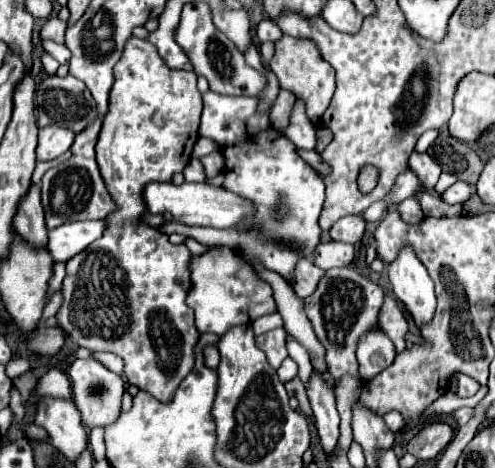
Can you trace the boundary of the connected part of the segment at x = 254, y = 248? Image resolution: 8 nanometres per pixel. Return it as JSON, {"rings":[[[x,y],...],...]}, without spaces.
{"rings":[[[212,91],[204,93],[204,109],[202,109],[202,123],[200,123],[200,135],[208,137],[212,141],[216,141],[226,157],[226,181],[224,181],[224,189],[250,199],[256,207],[254,219],[252,219],[252,229],[250,227],[240,227],[240,229],[214,229],[214,227],[186,227],[182,223],[166,223],[160,229],[164,233],[184,233],[192,239],[196,239],[202,245],[230,245],[232,249],[240,249],[242,253],[246,253],[250,259],[260,261],[264,267],[280,273],[284,279],[292,277],[292,269],[296,265],[298,259],[302,259],[298,253],[286,251],[286,249],[278,249],[276,241],[288,241],[292,245],[300,245],[304,249],[306,255],[310,255],[316,245],[320,243],[320,227],[318,227],[318,217],[322,211],[322,203],[324,203],[324,183],[318,171],[314,171],[306,161],[302,161],[296,155],[296,147],[292,141],[288,141],[282,133],[278,133],[268,119],[268,113],[260,113],[258,109],[258,97],[226,97],[226,95],[218,95]]]}

